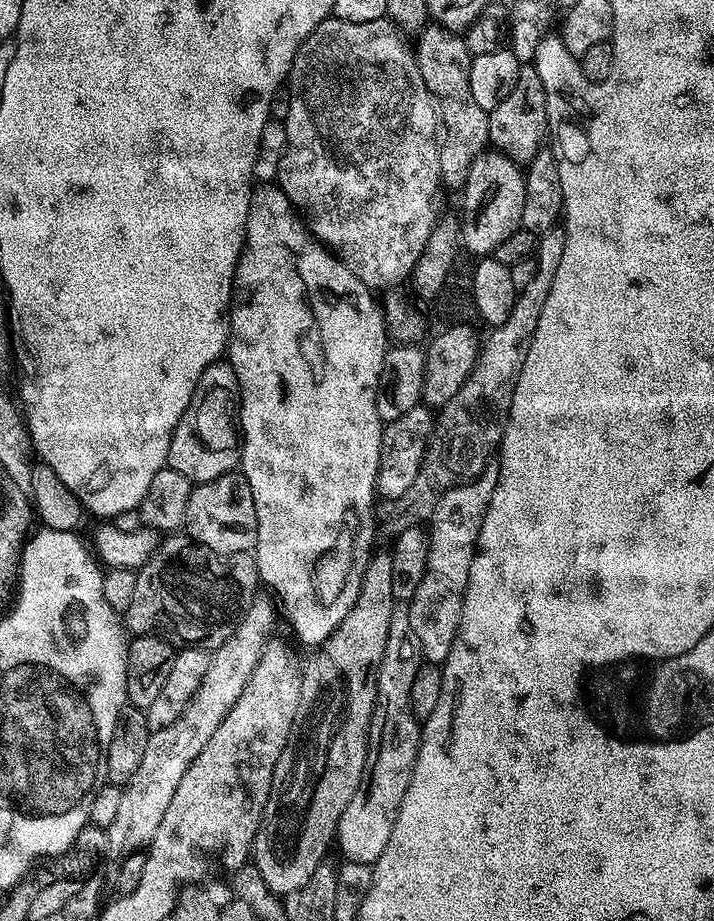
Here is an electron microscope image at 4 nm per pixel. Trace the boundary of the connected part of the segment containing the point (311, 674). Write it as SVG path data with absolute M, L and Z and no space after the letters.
M391 555L376 556L364 568L356 601L346 618L342 618L334 634L323 640L313 651L316 653L302 664L298 714L294 714L292 733L272 771L270 794L250 853L254 871L277 897L287 898L290 893L302 890L314 870L325 863L327 856L324 855L328 847L333 847L336 838L338 818L342 816L346 802L354 798L354 790L358 790L366 762L368 727L376 701L376 672L386 650L386 634L390 634L390 618L396 607L398 598L392 589Z

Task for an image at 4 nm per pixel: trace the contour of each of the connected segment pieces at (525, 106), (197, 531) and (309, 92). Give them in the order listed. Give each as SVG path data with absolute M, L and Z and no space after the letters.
M534 66L521 67L518 74L518 82L514 82L514 90L494 106L494 110L488 113L489 118L489 138L488 143L495 151L503 152L515 164L527 166L533 158L538 155L540 149L545 147L546 138L549 139L548 115L546 114L546 94L542 86L542 78L538 78L538 70Z
M231 471L205 484L195 485L186 506L184 524L187 535L218 554L252 552L256 547L258 522L254 510L254 498L243 475Z
M329 18L323 20L323 22L316 27L312 33L310 33L306 39L302 42L302 46L297 50L296 57L292 63L292 69L288 72L288 79L286 81L286 87L289 90L290 106L289 113L282 119L284 129L286 130L286 150L282 154L280 159L280 165L278 166L278 174L275 178L275 183L286 194L286 198L291 202L293 208L302 217L305 224L308 226L308 231L324 245L325 248L331 250L338 259L345 264L350 270L350 274L354 274L358 279L364 283L364 285L373 290L379 290L379 288L388 288L391 284L400 284L409 279L412 267L418 262L418 258L422 254L422 250L426 246L426 238L430 238L430 230L436 225L438 219L438 211L432 203L436 200L436 191L441 191L442 183L440 180L439 172L439 148L438 143L438 117L437 117L437 102L433 99L430 90L426 88L422 74L419 72L419 66L416 61L416 57L413 51L404 45L405 37L402 35L399 28L392 23L391 20L385 18L383 20L375 20L374 22L346 22L345 20L337 20L335 18Z

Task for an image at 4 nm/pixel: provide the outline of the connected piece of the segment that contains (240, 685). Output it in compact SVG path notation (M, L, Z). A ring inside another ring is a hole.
M260 595L251 597L240 617L240 623L232 631L232 637L211 653L206 674L186 710L182 710L180 717L170 722L170 726L155 729L151 733L152 737L146 740L142 762L127 784L123 785L118 814L106 830L107 855L109 852L115 858L123 858L131 852L147 849L148 843L154 838L154 830L158 830L162 817L170 807L170 801L174 799L178 782L182 782L182 774L190 770L190 762L198 758L202 746L210 742L214 730L218 730L234 702L238 702L242 690L246 690L246 682L250 682L250 674L254 674L254 666L258 666L264 645L273 635L276 616L278 620L277 605L272 605L266 597Z

